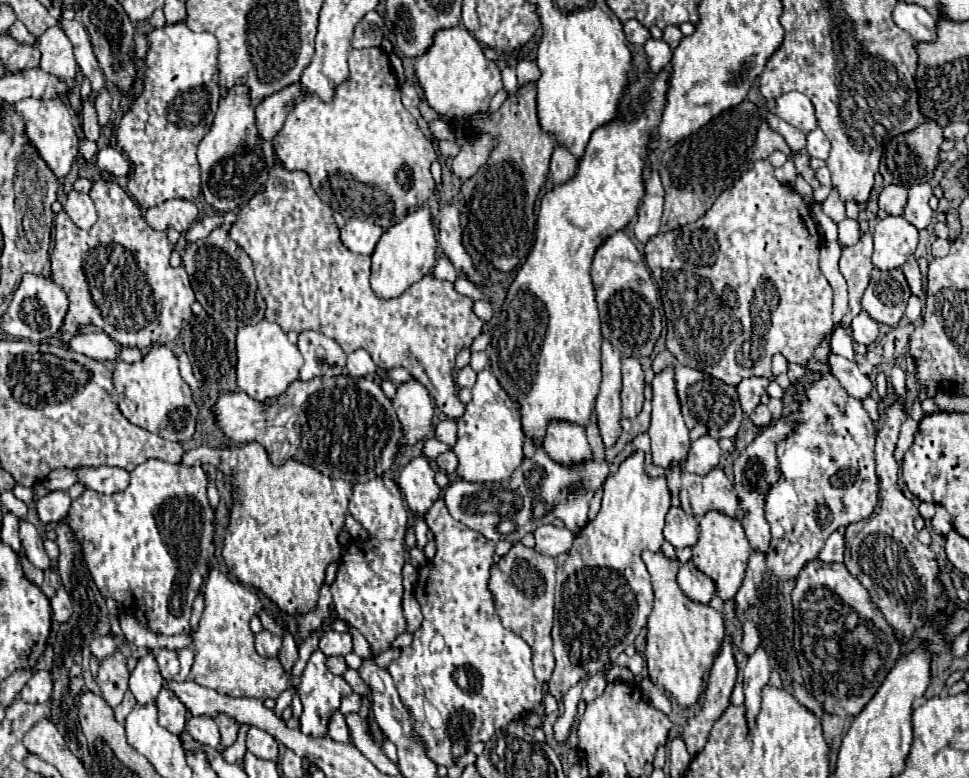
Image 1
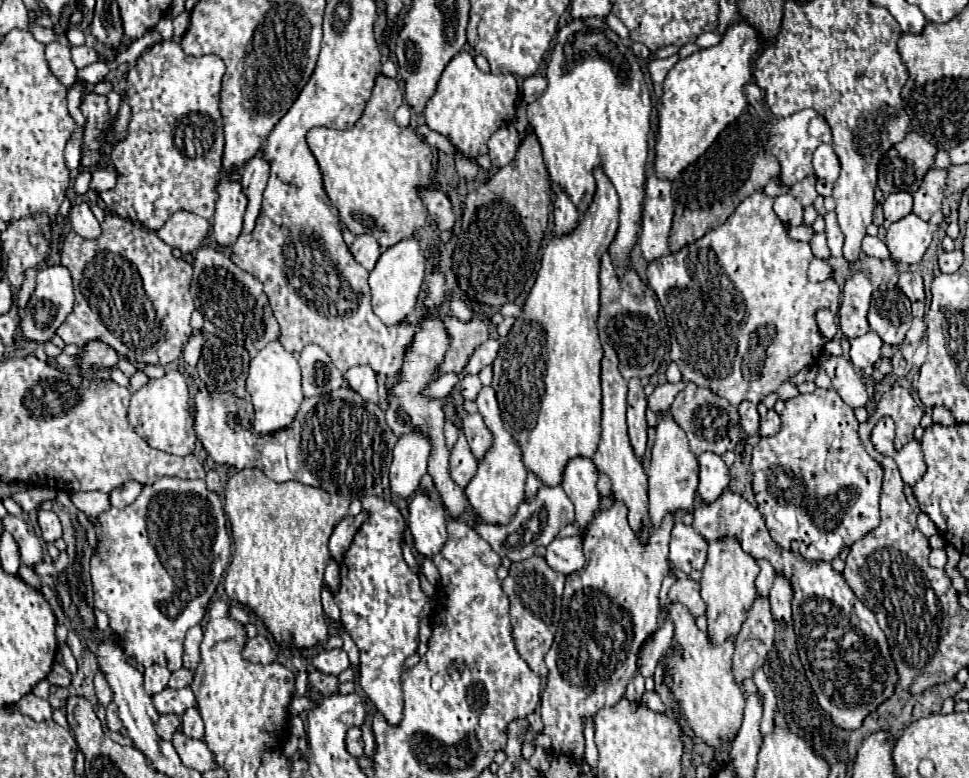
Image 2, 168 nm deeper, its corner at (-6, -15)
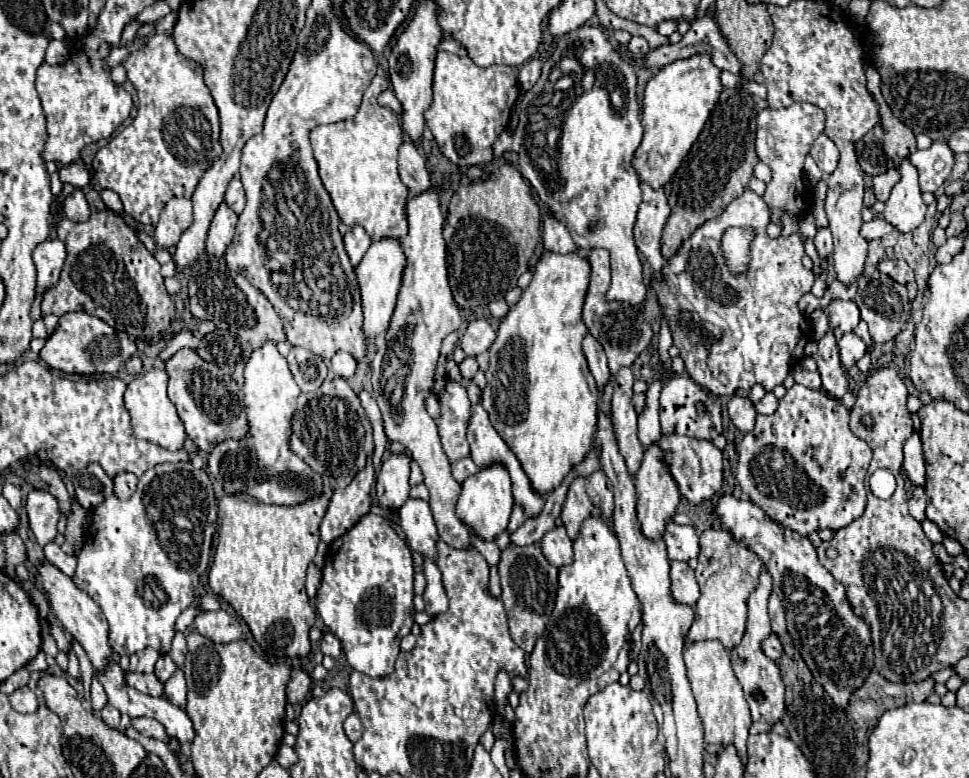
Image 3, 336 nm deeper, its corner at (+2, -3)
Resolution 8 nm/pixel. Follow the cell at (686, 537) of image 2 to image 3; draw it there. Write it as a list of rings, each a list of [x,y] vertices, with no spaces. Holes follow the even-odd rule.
[[[673,520],[667,524],[663,534],[669,560],[691,560],[699,554],[699,538],[693,526],[679,526]]]

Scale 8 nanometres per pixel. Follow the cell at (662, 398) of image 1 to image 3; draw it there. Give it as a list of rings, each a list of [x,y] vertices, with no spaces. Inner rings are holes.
[[[653,444],[651,448],[647,448],[645,456],[643,456],[643,464],[635,476],[635,488],[637,488],[637,520],[641,526],[641,532],[649,538],[649,540],[661,540],[667,522],[673,518],[675,508],[681,500],[681,494],[677,490],[675,480],[671,478],[671,474],[667,472],[667,466],[663,464],[663,452],[659,450],[657,444]]]

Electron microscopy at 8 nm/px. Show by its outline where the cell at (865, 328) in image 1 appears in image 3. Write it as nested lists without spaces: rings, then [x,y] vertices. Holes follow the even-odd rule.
[[[855,332],[845,334],[839,340],[839,356],[841,356],[841,366],[845,370],[853,368],[857,364],[857,360],[863,358],[865,352],[867,352],[867,346],[865,346],[865,342]]]

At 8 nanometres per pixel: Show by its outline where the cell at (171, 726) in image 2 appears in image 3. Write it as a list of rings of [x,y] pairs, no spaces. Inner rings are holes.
[[[133,718],[131,726],[137,732],[141,732],[143,736],[149,736],[149,738],[155,738],[155,740],[167,740],[165,728],[157,720],[153,720],[153,718]]]

